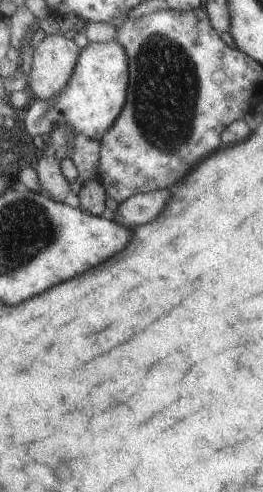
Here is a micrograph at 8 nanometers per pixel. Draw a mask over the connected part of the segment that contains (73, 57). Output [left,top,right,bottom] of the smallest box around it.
[26,33,80,99]

